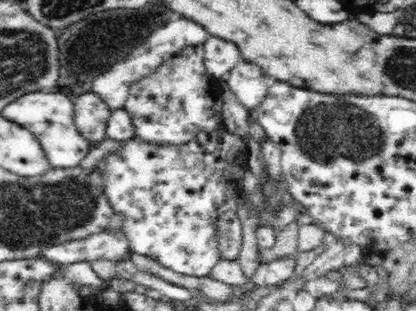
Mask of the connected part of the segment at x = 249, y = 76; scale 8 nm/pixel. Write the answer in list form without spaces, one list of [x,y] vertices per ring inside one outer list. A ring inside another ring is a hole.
[[[243,60],[222,75],[248,111],[256,110],[273,81],[257,64]]]

